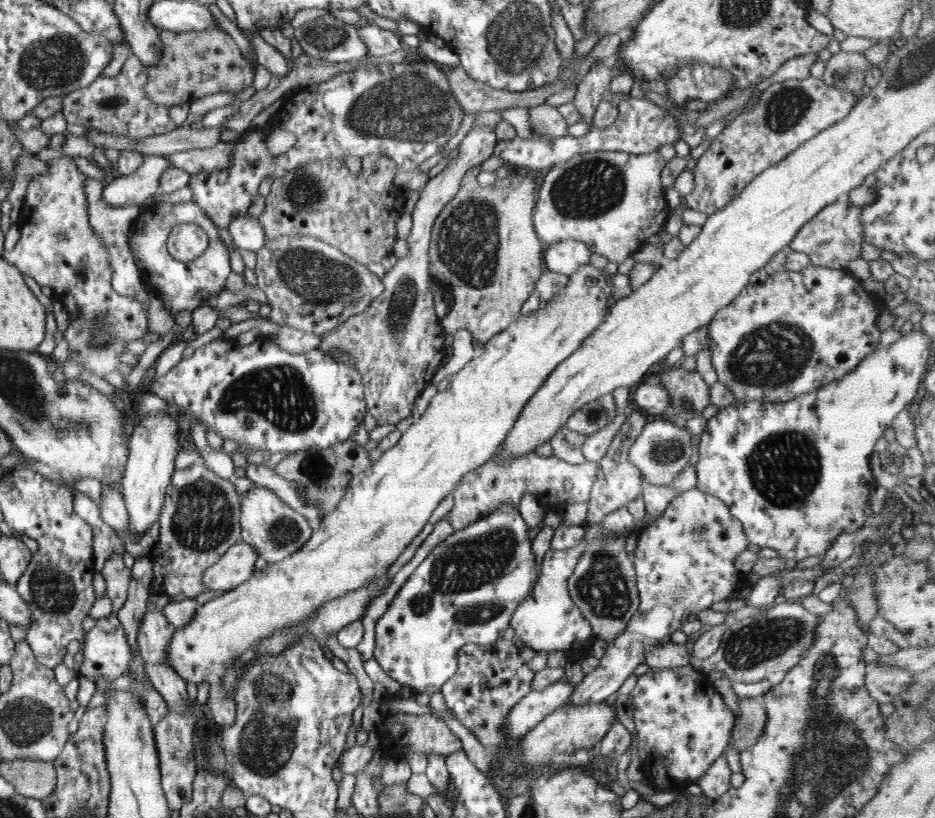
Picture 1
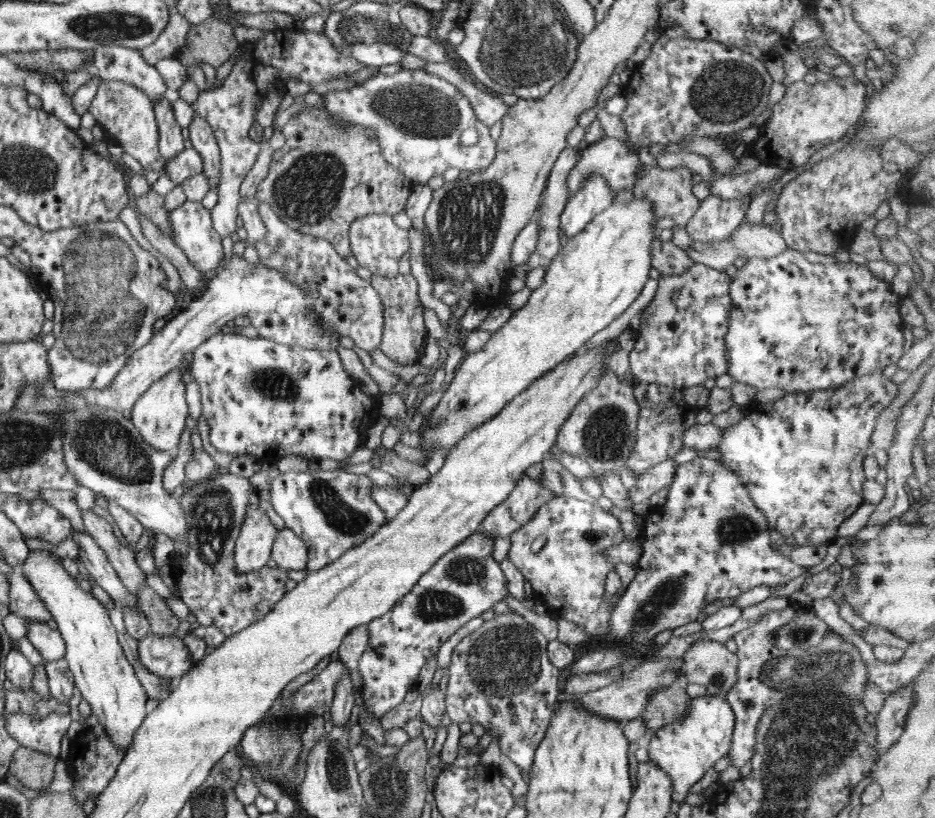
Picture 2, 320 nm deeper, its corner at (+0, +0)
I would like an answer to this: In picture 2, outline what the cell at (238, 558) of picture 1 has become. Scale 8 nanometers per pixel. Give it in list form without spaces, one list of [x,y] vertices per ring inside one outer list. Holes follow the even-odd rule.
[[[251,490],[246,518],[235,542],[234,564],[240,574],[260,571],[270,562],[273,544],[279,529],[266,516],[266,512],[259,509],[259,498]]]

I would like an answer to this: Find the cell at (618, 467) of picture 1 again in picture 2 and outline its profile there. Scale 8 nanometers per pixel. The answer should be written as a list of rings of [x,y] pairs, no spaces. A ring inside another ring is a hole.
[[[638,383],[633,385],[633,393],[638,401],[639,419],[636,428],[636,445],[626,461],[626,469],[635,471],[636,476],[642,476],[645,471],[664,460],[676,457],[682,450],[682,435],[690,426],[681,426],[691,411],[697,413],[699,408],[689,405],[683,397],[681,389],[661,384]]]

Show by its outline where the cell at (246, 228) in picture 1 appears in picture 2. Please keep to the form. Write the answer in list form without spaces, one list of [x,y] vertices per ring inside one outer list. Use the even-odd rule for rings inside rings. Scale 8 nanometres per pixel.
[[[197,112],[185,131],[193,147],[204,161],[203,173],[209,178],[211,188],[219,184],[221,177],[221,156],[212,127]]]

